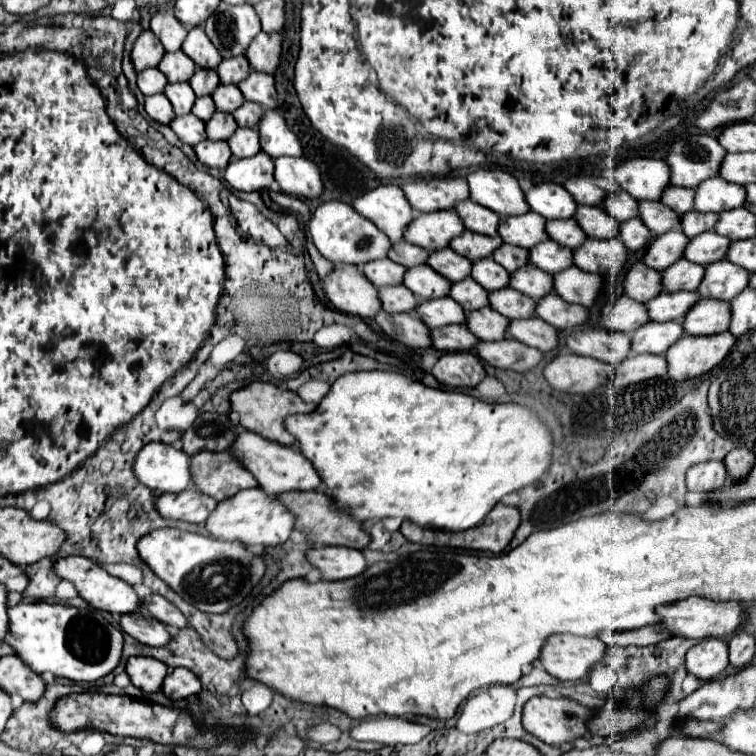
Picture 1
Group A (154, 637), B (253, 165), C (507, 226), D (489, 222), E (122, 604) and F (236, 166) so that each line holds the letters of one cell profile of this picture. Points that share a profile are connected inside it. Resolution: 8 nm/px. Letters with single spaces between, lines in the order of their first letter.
A
B F
C
D
E

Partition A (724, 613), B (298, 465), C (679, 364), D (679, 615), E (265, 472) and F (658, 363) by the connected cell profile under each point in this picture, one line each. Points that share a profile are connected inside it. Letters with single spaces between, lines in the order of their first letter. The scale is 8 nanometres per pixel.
A D
B E
C
F

